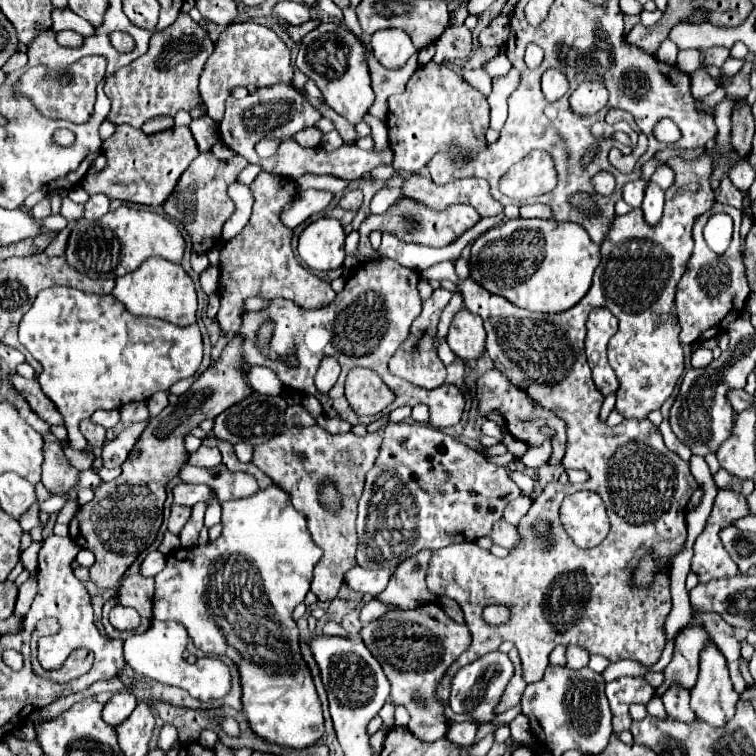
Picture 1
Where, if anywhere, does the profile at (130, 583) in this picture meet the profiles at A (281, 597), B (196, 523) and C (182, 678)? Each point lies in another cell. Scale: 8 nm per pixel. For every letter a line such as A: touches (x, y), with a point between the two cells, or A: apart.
A: touches (152, 598)
B: apart
C: touches (140, 632)

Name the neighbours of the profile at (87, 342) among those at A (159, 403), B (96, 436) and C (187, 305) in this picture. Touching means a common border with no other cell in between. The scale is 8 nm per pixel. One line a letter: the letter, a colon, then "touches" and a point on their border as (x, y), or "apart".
A: touches (155, 393)
B: touches (82, 432)
C: touches (149, 316)

